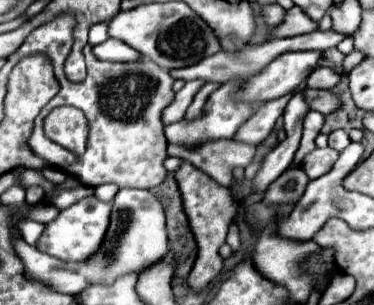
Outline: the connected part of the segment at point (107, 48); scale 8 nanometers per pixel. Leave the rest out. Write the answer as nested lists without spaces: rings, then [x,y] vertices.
[[[108,38],[106,42],[94,46],[92,54],[98,60],[112,60],[112,62],[130,62],[140,56],[136,50],[132,50],[128,44],[116,40],[116,38]]]

